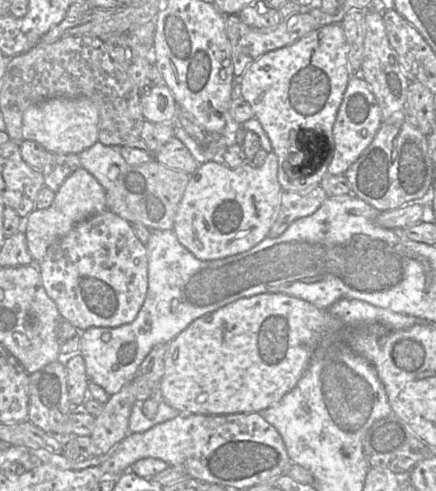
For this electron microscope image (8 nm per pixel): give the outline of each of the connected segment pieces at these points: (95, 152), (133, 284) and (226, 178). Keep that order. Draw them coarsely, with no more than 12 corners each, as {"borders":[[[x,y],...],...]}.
{"borders":[[[100,141],[78,155],[81,167],[105,190],[108,176],[117,165],[128,166],[121,146]],[[105,210],[37,264],[80,332],[132,322],[146,246]],[[199,165],[174,218],[199,260],[250,250],[270,232],[282,188],[260,167]]]}

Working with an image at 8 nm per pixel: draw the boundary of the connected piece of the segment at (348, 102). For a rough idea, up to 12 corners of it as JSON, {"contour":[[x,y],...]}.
{"contour":[[352,75],[333,126],[327,173],[343,175],[370,145],[381,110]]}

